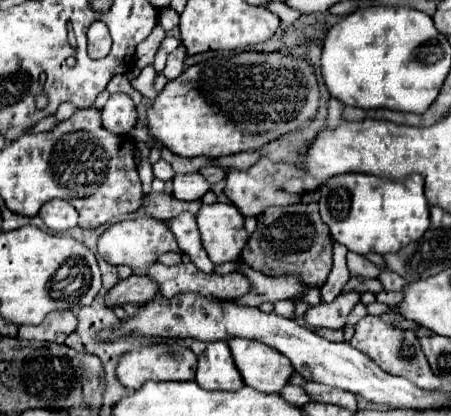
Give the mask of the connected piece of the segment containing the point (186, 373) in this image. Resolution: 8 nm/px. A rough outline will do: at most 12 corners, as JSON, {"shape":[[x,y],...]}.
{"shape":[[141,346],[117,358],[117,380],[193,380],[197,356],[183,346]]}

